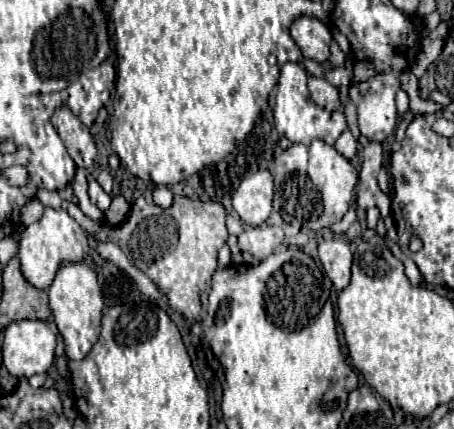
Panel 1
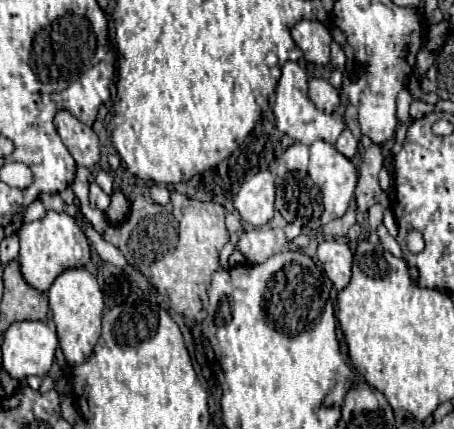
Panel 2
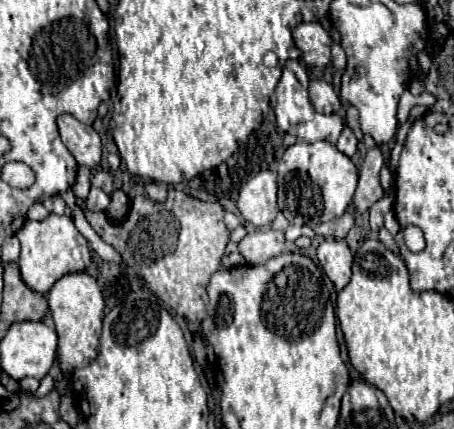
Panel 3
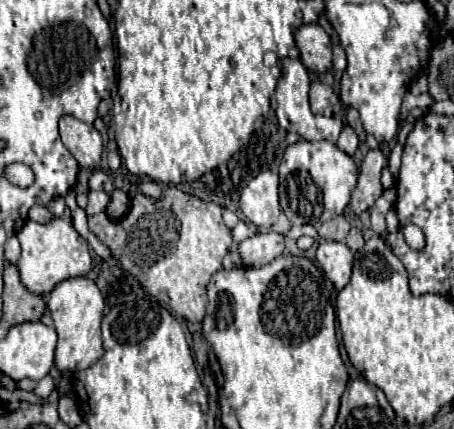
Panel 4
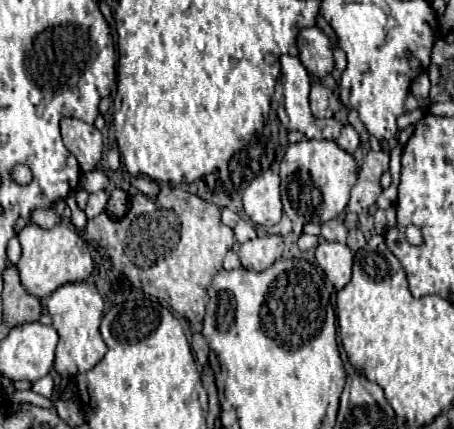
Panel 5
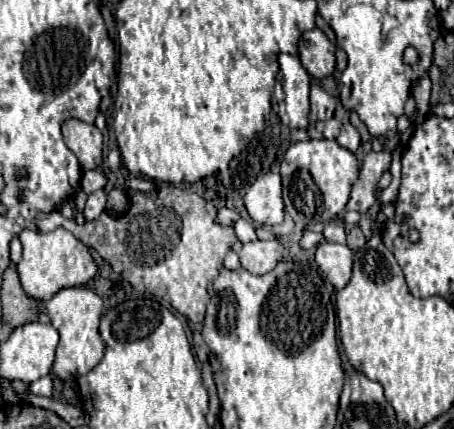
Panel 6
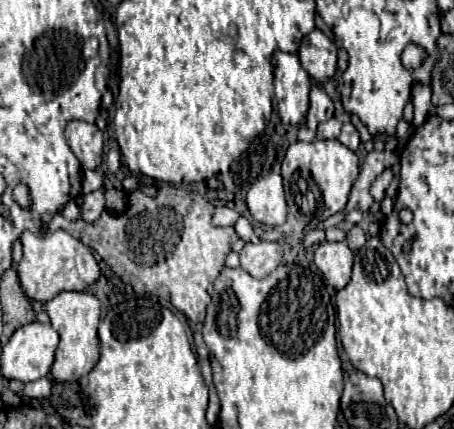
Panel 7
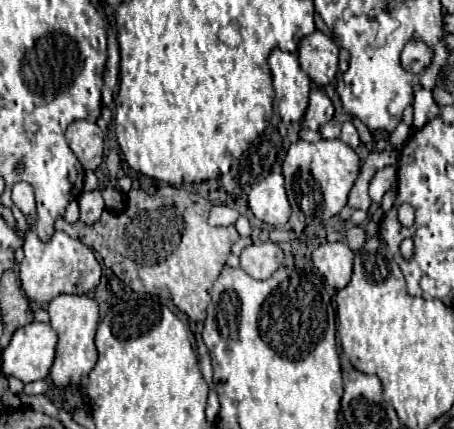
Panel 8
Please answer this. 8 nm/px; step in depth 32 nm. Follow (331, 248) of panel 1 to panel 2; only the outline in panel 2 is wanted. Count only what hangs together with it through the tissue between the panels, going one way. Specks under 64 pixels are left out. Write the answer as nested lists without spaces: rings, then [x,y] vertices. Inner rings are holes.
[[[324,240],[318,246],[318,258],[324,266],[326,276],[332,280],[336,290],[346,288],[350,282],[350,266],[352,266],[352,252],[346,240]]]

